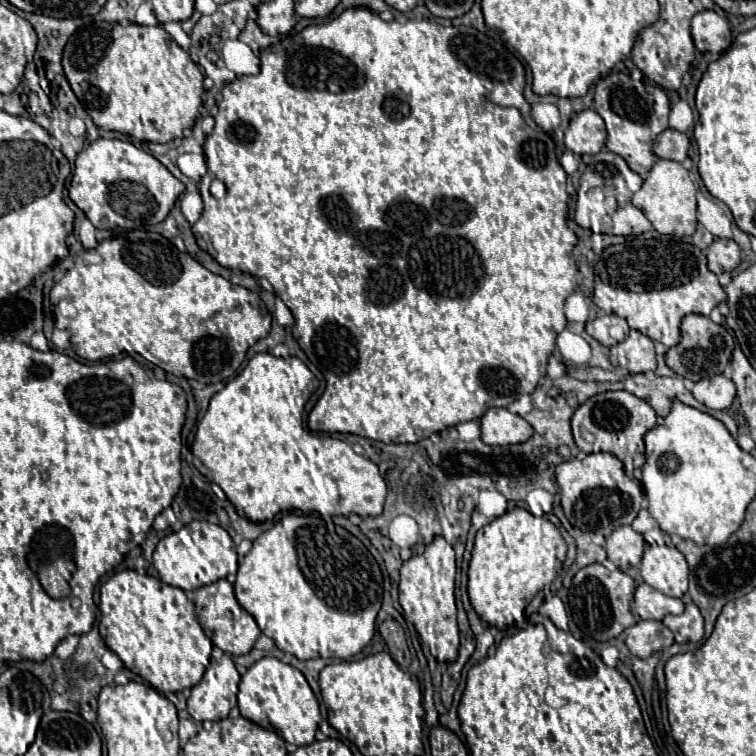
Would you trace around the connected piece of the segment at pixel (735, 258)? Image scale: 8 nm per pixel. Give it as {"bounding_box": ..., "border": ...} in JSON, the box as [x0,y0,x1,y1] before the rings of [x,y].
{"bounding_box":[705,239,741,275],"border":[[[715,239],[707,247],[705,255],[709,261],[709,271],[713,271],[715,275],[731,273],[741,263],[741,249],[731,239]]]}

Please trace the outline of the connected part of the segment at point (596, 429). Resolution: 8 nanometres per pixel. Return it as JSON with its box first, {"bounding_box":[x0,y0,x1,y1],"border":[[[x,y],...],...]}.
{"bounding_box":[571,391,657,473],"border":[[[607,391],[599,393],[591,399],[587,399],[583,405],[577,407],[577,411],[571,417],[571,429],[575,443],[585,453],[597,453],[597,451],[609,451],[621,459],[625,465],[625,471],[631,473],[635,467],[641,467],[645,463],[645,433],[651,431],[657,425],[657,413],[653,407],[627,393],[627,391]]]}

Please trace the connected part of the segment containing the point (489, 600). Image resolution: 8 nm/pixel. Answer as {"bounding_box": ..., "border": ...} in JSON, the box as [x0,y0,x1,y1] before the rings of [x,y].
{"bounding_box":[469,507,567,631],"border":[[[513,507],[477,531],[473,557],[469,563],[469,599],[483,623],[501,631],[527,627],[525,607],[549,585],[563,561],[567,545],[559,529],[545,517],[533,517],[523,507]]]}

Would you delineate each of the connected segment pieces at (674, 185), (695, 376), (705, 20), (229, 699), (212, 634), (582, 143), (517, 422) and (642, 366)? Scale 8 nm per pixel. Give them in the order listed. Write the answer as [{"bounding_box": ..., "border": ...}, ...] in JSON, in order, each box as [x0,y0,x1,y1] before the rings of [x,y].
[{"bounding_box":[633,159,697,237],"border":[[[657,159],[657,163],[651,167],[643,187],[633,195],[633,205],[645,213],[645,217],[651,221],[651,225],[661,235],[687,237],[687,235],[695,233],[695,227],[697,227],[697,187],[689,179],[687,169],[677,161]]]},{"bounding_box":[665,315,735,381],"border":[[[685,315],[681,321],[681,341],[675,347],[667,349],[665,363],[677,375],[691,381],[701,381],[723,373],[723,369],[731,363],[733,349],[735,349],[735,339],[723,325],[713,323],[705,315]]]},{"bounding_box":[691,9,733,53],"border":[[[713,9],[701,11],[693,17],[691,35],[695,47],[699,51],[709,51],[709,53],[721,53],[733,41],[727,19],[717,15]]]},{"bounding_box":[187,655,239,721],"border":[[[229,655],[211,661],[199,685],[187,699],[187,711],[197,721],[219,721],[237,705],[239,673]]]},{"bounding_box":[195,579,261,655],"border":[[[219,579],[211,585],[197,589],[195,591],[195,611],[197,611],[199,623],[205,631],[205,635],[213,641],[213,645],[217,645],[225,653],[231,653],[231,655],[249,653],[261,633],[255,619],[237,603],[233,585],[227,579]]]},{"bounding_box":[565,109,607,155],"border":[[[593,109],[577,113],[565,131],[565,145],[577,155],[595,155],[605,145],[607,131],[605,123]]]},{"bounding_box":[481,407,533,445],"border":[[[493,407],[481,417],[481,441],[489,445],[513,445],[531,439],[533,427],[519,415]]]},{"bounding_box":[611,331,655,374],"border":[[[631,331],[621,343],[611,347],[611,363],[613,367],[623,368],[630,374],[655,371],[653,341],[639,331]]]}]

